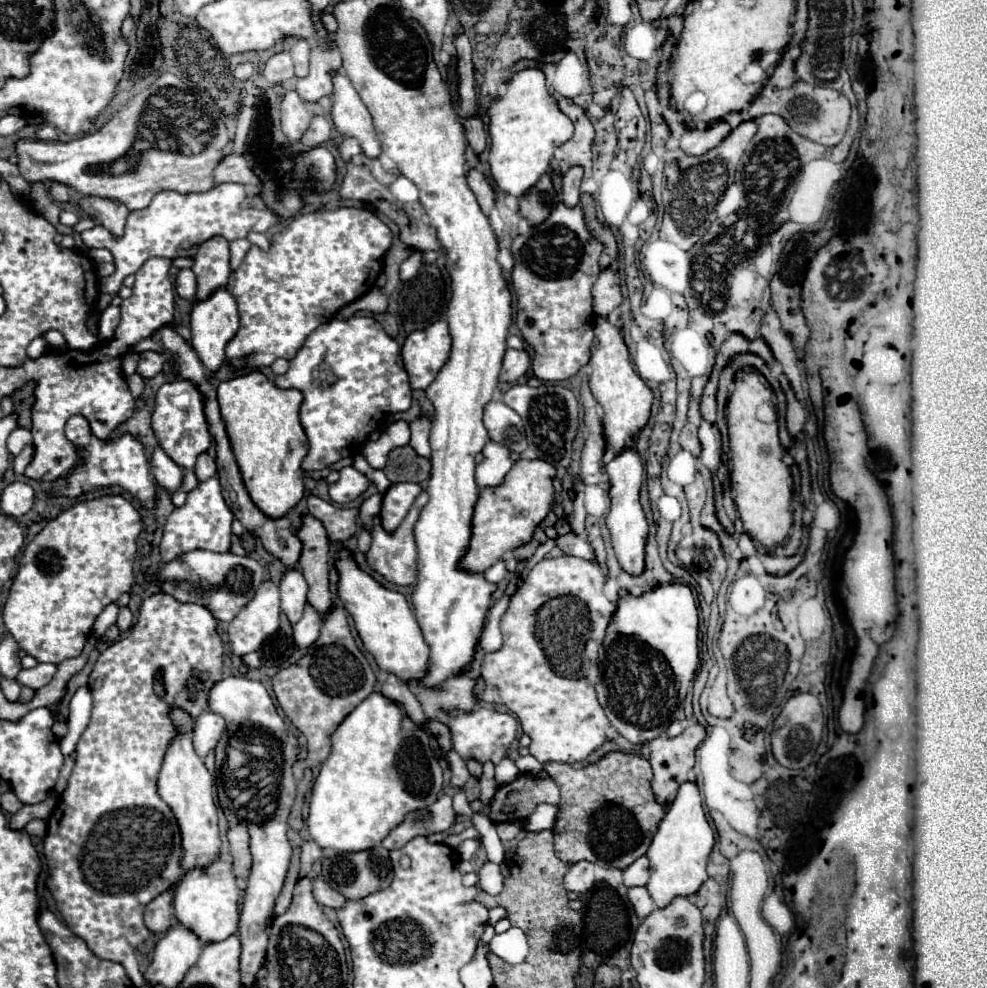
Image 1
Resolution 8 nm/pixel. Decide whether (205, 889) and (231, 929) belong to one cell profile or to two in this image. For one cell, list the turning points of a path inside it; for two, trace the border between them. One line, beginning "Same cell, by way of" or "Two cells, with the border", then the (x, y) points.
Same cell, by way of (225, 907)

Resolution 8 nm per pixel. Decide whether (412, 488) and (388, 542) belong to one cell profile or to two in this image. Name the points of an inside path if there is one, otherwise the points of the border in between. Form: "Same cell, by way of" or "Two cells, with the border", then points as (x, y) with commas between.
Two cells, with the border (383, 495), (380, 514), (381, 523), (386, 530), (392, 531), (403, 522), (407, 513), (411, 510), (415, 499), (422, 493), (424, 488)

